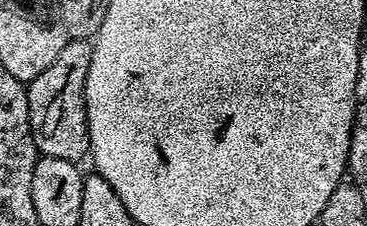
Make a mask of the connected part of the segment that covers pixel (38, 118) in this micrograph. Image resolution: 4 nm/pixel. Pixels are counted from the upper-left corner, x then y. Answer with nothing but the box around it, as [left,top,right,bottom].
[26,39,91,163]

